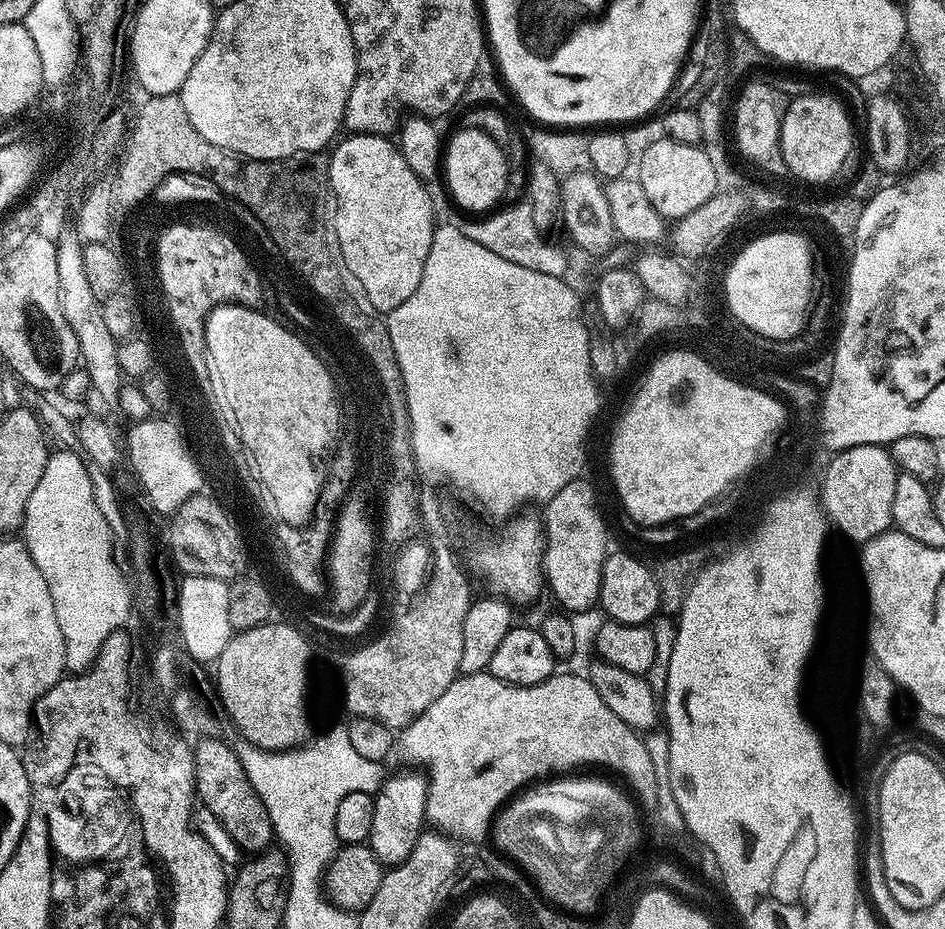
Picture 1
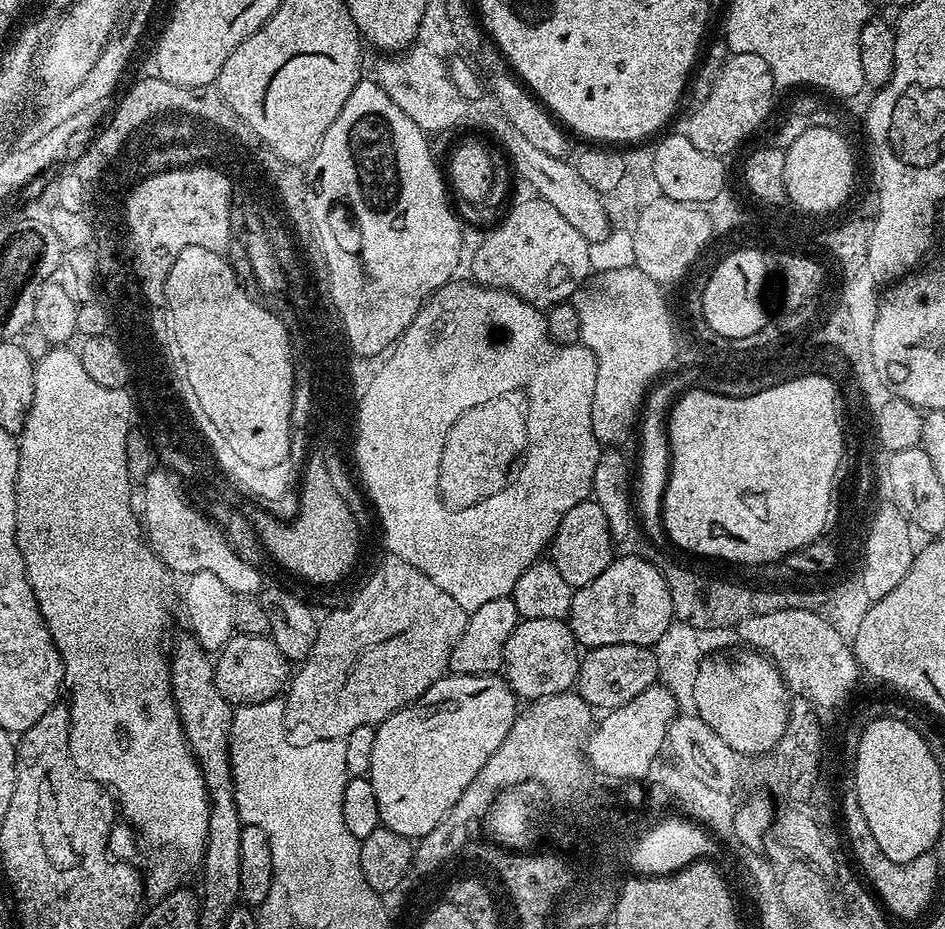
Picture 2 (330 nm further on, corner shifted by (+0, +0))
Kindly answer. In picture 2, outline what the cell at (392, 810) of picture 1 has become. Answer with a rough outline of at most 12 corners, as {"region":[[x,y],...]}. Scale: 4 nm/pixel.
{"region":[[445,674],[376,728],[381,825],[430,834],[516,721],[499,675]]}

